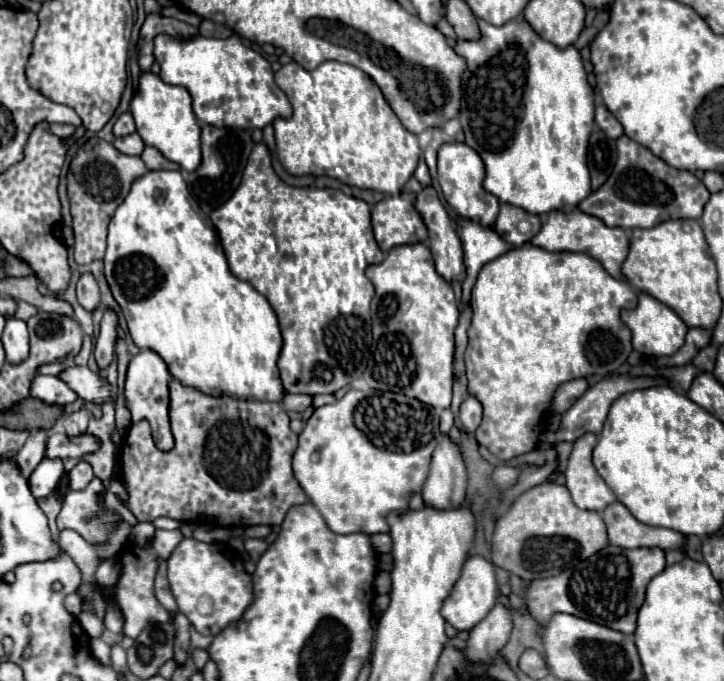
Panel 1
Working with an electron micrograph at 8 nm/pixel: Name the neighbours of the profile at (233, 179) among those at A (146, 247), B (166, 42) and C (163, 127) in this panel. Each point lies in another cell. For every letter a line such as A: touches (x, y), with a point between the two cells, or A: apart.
A: touches (193, 196)
B: touches (226, 126)
C: touches (201, 152)

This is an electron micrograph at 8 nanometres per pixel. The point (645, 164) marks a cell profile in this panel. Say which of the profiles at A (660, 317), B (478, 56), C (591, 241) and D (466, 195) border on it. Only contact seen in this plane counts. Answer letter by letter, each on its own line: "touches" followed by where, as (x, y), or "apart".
A: apart
B: touches (583, 198)
C: touches (601, 220)
D: apart

